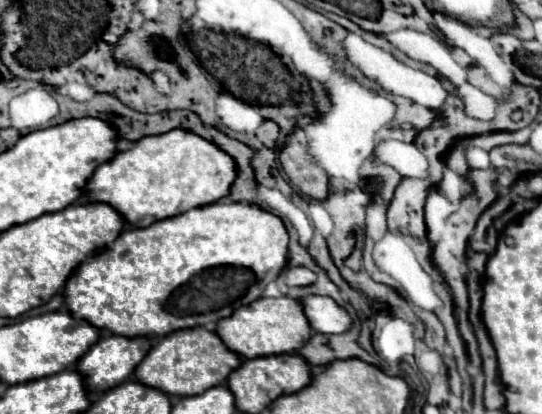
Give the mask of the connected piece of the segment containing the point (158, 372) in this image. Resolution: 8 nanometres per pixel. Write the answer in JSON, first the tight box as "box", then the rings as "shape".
{"box":[134,328,238,396],"shape":[[[190,328],[160,338],[144,356],[144,360],[136,366],[134,378],[136,382],[156,388],[168,396],[196,396],[208,388],[224,384],[228,374],[238,366],[238,354],[228,350],[216,332],[204,328]]]}

